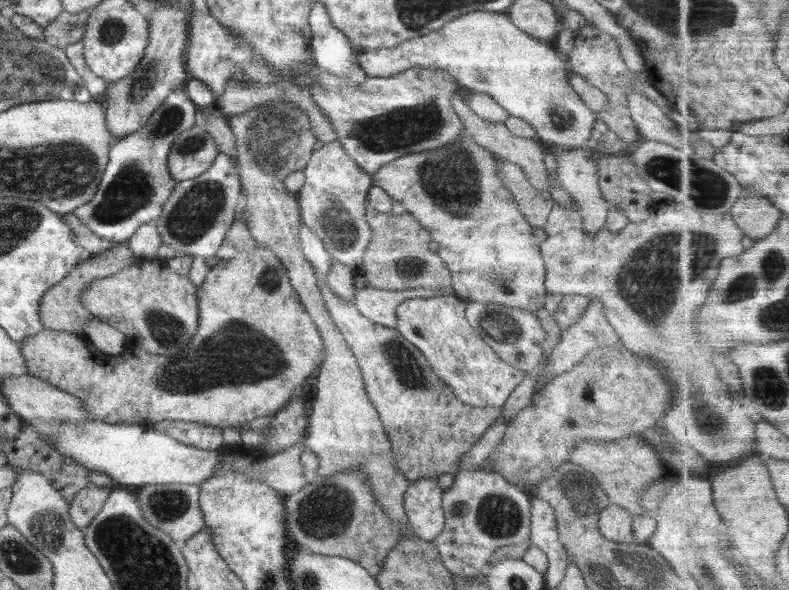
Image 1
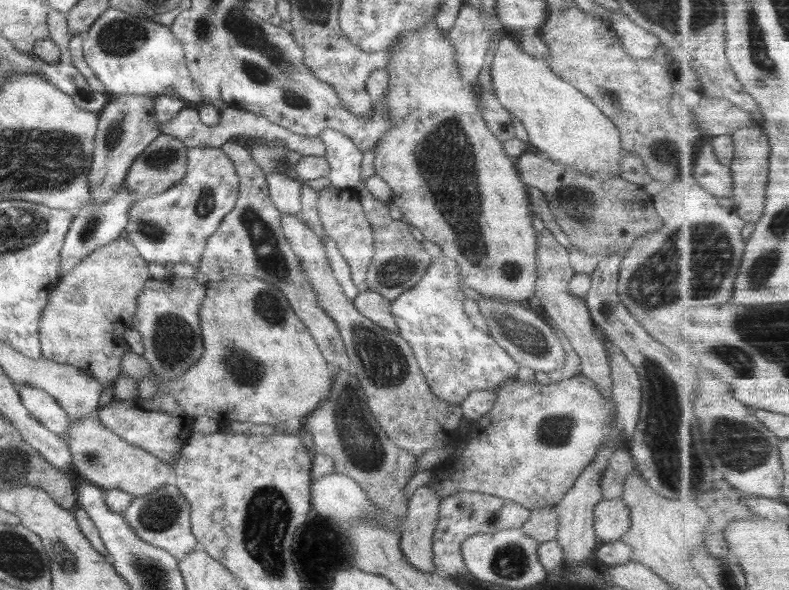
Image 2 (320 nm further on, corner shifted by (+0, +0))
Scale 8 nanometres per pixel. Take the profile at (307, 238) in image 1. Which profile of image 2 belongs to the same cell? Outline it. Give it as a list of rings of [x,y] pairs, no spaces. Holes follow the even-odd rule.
[[[284,172],[265,175],[269,186],[269,197],[276,208],[287,215],[301,214],[301,184]]]

